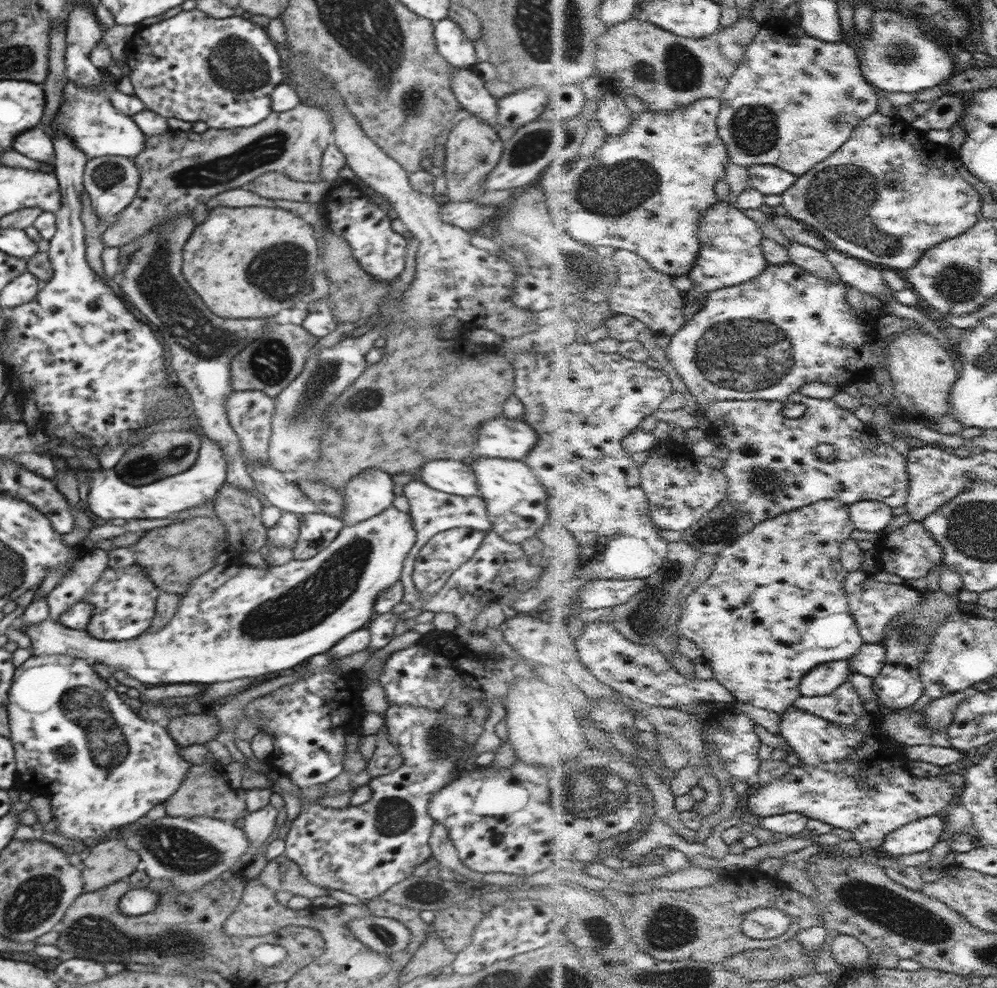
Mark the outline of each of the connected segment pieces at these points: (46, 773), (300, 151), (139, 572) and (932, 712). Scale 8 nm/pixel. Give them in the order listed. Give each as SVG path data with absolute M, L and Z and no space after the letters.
M64 655L32 656L24 664L15 668L13 681L8 691L7 717L9 722L9 738L14 743L15 784L13 788L27 790L32 796L46 796L50 799L51 814L58 821L56 829L74 844L85 851L87 848L101 842L101 838L112 837L114 830L126 826L146 816L156 804L164 804L180 788L183 780L187 778L191 764L180 756L179 744L168 734L165 723L160 721L144 720L132 708L128 707L118 696L118 692L110 687L108 681L100 677L87 659L72 658Z
M321 100L300 101L287 112L272 111L262 122L251 127L214 129L196 133L188 131L167 130L164 134L146 136L144 151L132 158L141 172L141 181L134 200L116 216L114 225L104 231L101 239L105 246L121 247L148 232L155 224L165 224L182 212L192 212L198 204L206 204L210 198L232 189L240 188L257 176L267 172L279 172L292 180L305 183L317 183L321 180L321 160L326 148L332 144L333 125L330 114Z
M134 565L119 570L108 567L89 590L83 596L83 601L94 606L92 620L87 628L91 636L102 640L125 641L148 632L155 616L160 590L142 569Z
M974 687L949 694L944 698L933 699L932 704L924 710L927 722L933 730L945 730L952 726L959 706L978 691Z

